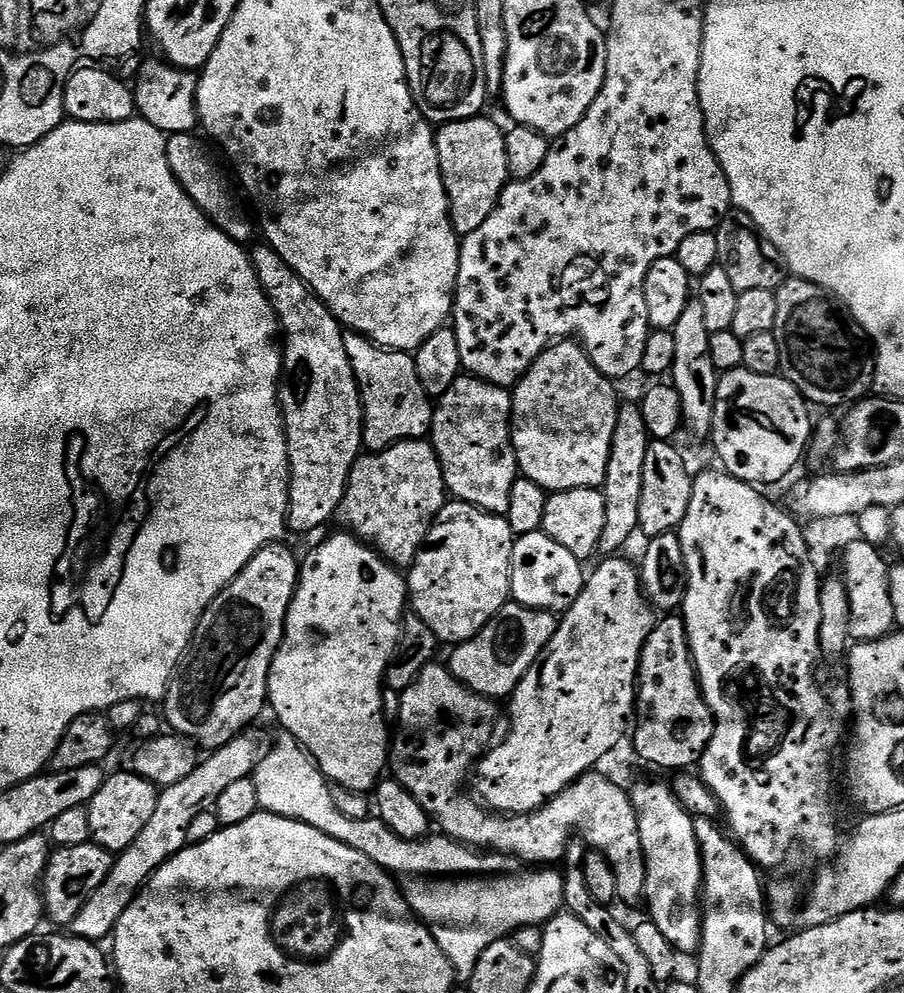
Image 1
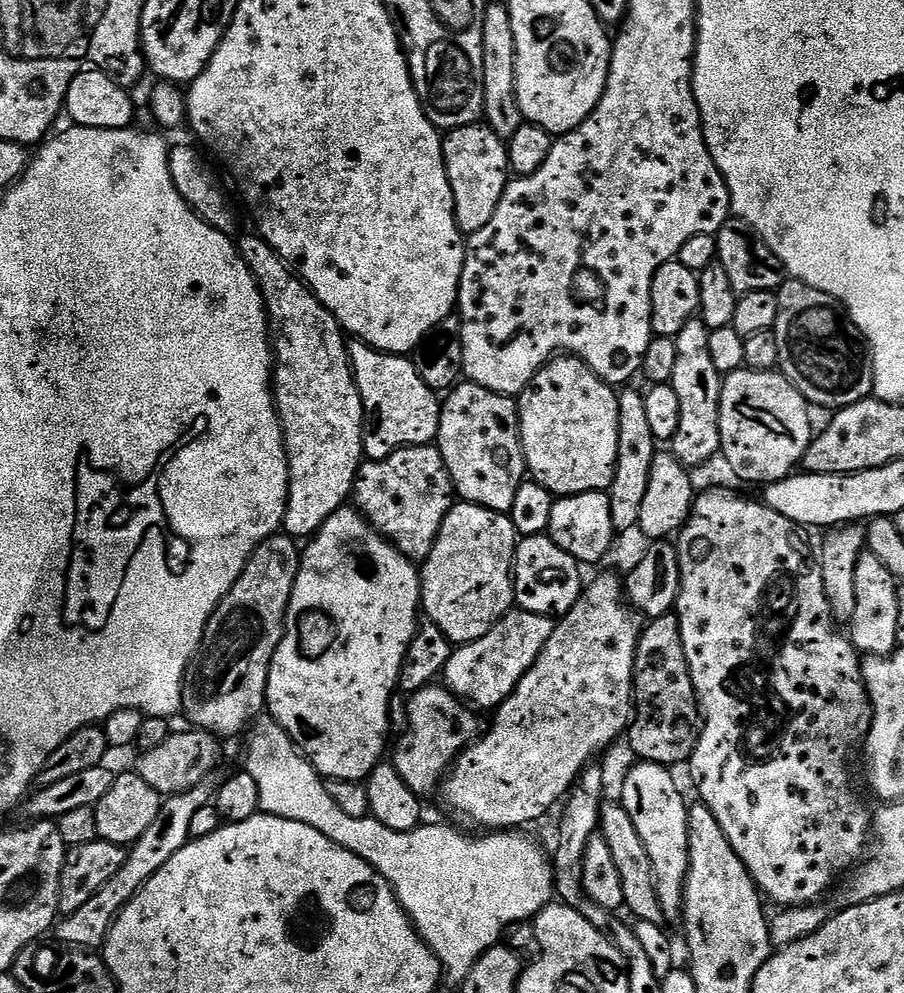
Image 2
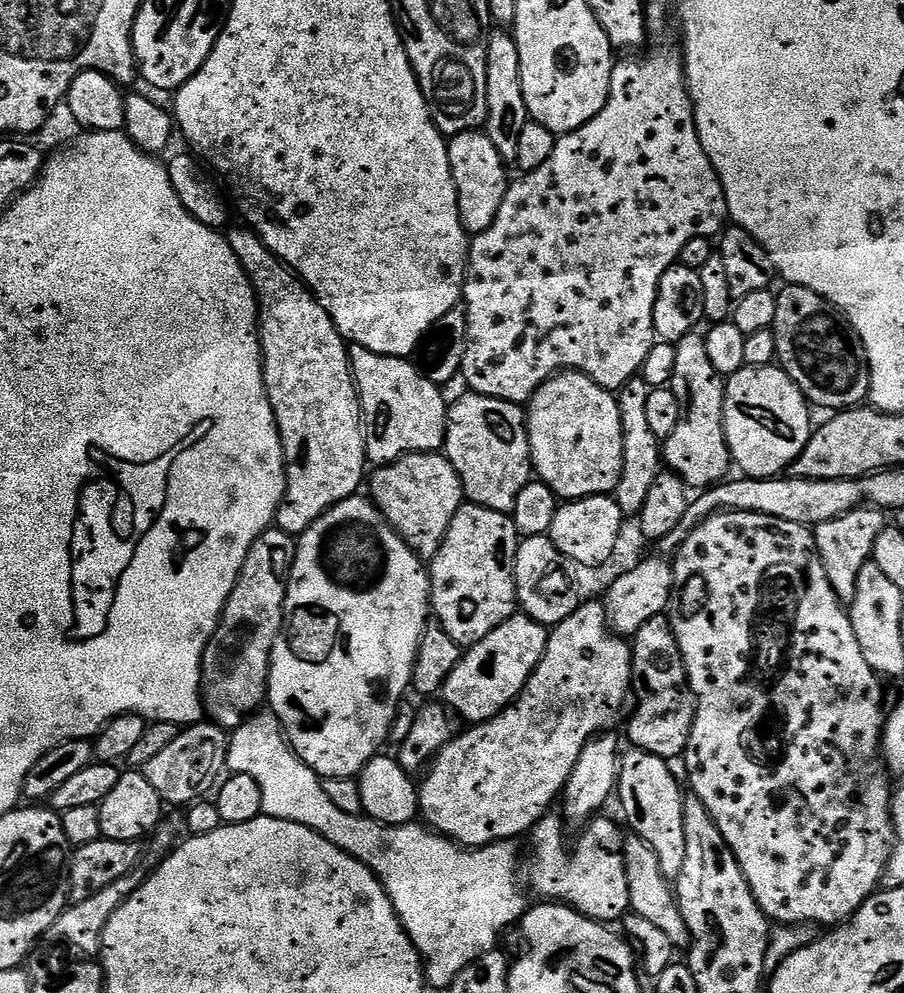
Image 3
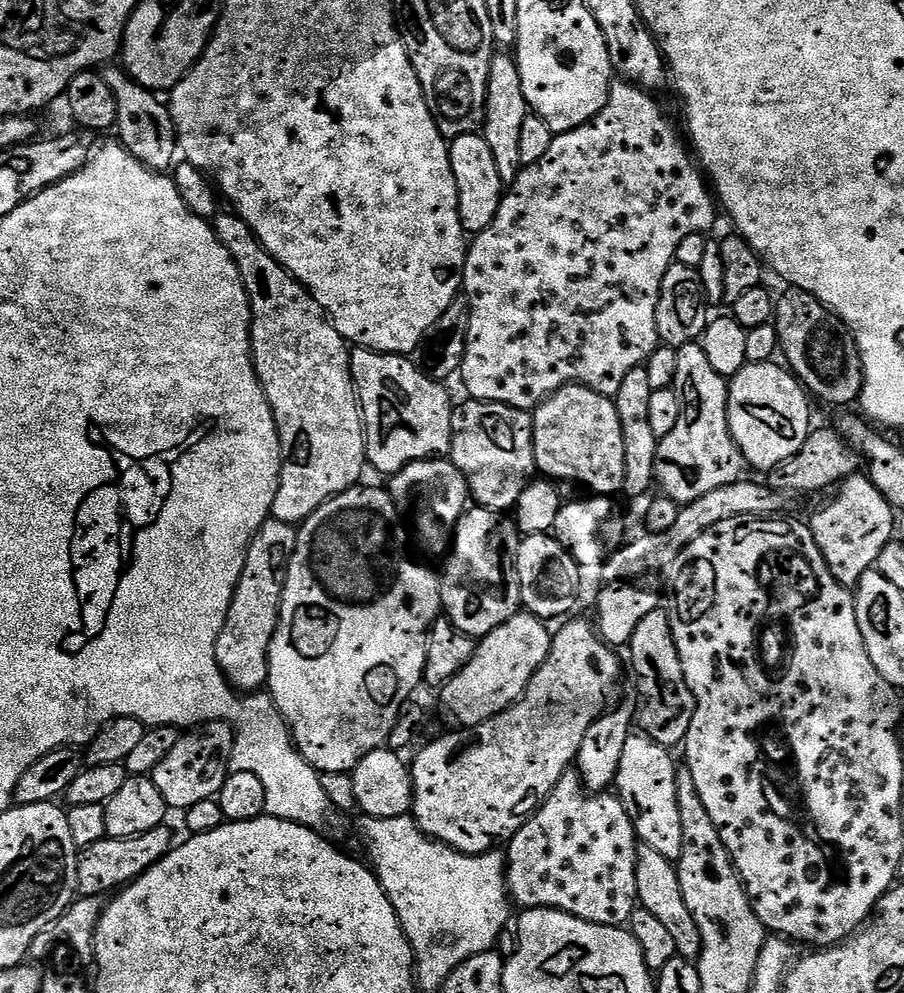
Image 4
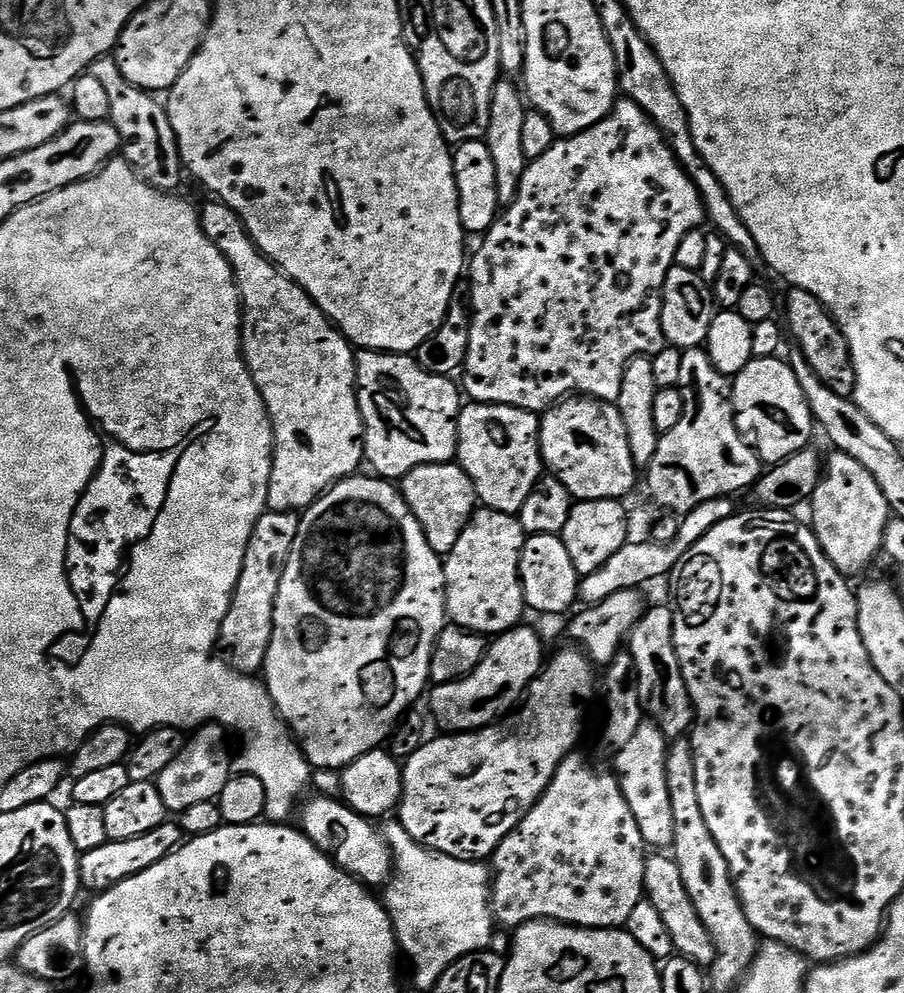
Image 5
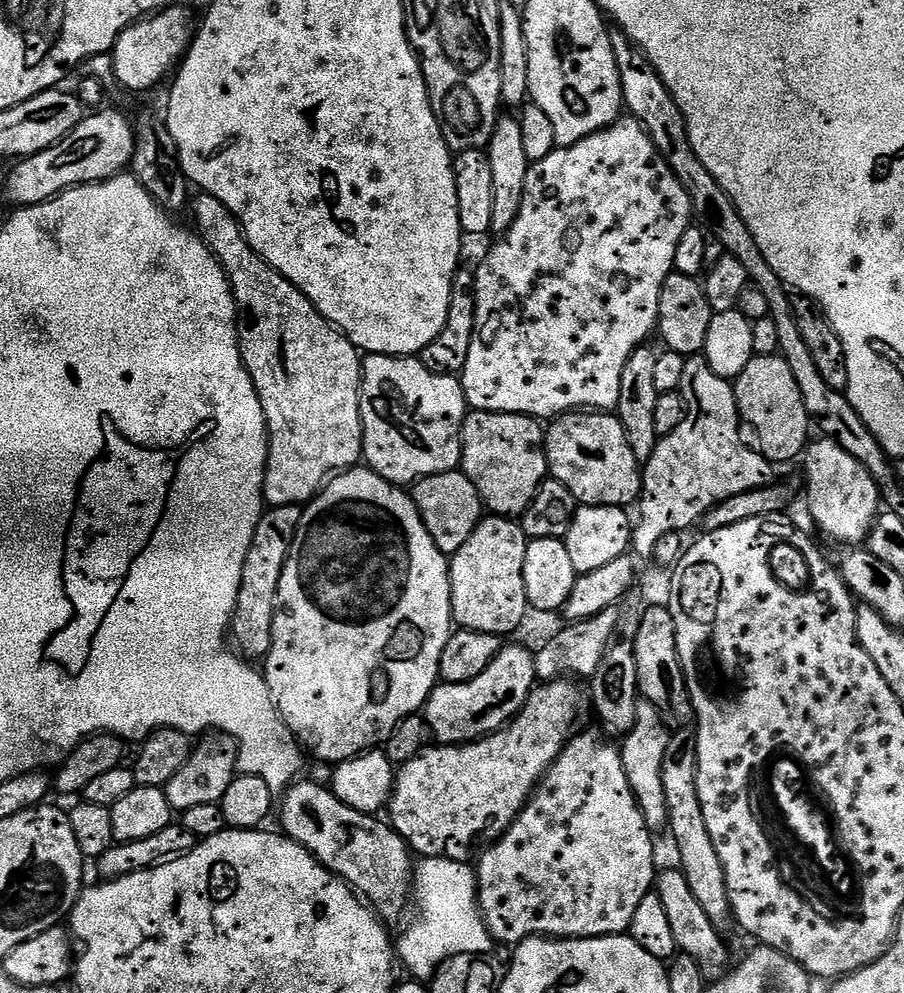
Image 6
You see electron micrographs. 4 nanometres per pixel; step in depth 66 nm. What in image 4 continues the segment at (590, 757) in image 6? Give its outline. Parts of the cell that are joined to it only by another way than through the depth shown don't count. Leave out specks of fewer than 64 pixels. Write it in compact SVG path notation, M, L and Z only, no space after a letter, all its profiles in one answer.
M575 770L562 774L555 790L525 820L522 831L510 837L506 847L507 892L513 901L521 899L521 909L557 908L586 922L624 926L632 916L632 911L638 907L638 841L630 814L626 814L619 795L589 794L580 780L579 772Z

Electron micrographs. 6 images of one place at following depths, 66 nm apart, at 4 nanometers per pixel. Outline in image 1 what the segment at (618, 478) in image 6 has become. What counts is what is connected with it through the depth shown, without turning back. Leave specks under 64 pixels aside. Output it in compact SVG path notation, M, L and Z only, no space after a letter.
M564 338L545 348L544 353L530 366L530 370L526 370L526 374L514 385L514 391L512 392L512 434L510 443L516 451L516 466L519 475L530 482L538 482L538 486L542 486L545 492L549 494L565 492L566 490L582 490L583 488L603 489L606 466L610 462L610 450L612 449L612 439L616 429L616 409L618 407L616 388L617 385L613 381L609 380L607 376L603 376L592 365L592 359L588 357L588 353L579 343Z

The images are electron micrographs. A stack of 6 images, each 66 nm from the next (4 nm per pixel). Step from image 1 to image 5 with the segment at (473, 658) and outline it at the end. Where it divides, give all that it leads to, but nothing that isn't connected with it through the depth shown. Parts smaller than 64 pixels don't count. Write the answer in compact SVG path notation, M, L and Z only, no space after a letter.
M517 626L509 632L501 632L489 643L482 662L464 680L455 680L449 684L437 684L431 689L430 707L437 725L441 724L448 734L457 732L477 732L487 724L495 724L497 720L509 715L523 701L528 685L540 675L545 663L544 644L540 636L532 628Z

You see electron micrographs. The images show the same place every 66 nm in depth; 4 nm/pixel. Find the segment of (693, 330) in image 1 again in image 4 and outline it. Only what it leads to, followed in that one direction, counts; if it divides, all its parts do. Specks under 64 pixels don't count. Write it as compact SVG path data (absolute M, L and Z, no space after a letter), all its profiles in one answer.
M703 343L687 344L676 349L678 354L678 374L675 387L683 401L682 418L678 418L678 426L666 438L660 441L656 455L655 483L661 488L667 499L678 505L686 505L702 498L702 494L710 494L710 490L718 490L718 486L730 486L735 480L745 475L744 456L738 450L728 425L728 385L729 381L714 366L710 366L710 358L706 358Z

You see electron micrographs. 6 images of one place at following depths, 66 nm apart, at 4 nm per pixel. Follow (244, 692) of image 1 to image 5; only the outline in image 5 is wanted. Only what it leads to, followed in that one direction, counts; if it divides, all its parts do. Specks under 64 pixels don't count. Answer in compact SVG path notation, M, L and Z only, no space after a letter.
M265 511L262 518L254 526L254 534L250 534L250 542L246 546L246 558L242 562L242 574L238 578L238 586L232 595L230 610L226 610L226 618L220 627L220 644L230 655L231 663L236 671L245 674L256 674L263 669L264 659L270 646L270 638L274 630L274 606L278 598L278 586L282 582L282 574L286 570L286 562L294 550L294 538L298 538L300 516L295 512Z

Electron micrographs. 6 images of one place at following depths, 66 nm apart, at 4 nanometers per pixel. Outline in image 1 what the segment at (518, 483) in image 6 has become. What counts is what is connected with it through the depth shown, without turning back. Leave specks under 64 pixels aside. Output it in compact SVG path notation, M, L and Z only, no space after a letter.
M462 374L446 390L446 394L438 397L432 414L432 430L430 443L438 462L442 466L445 489L455 499L466 502L483 512L492 512L495 516L505 515L510 506L510 490L518 479L516 451L510 443L512 434L512 392L488 384L477 376Z

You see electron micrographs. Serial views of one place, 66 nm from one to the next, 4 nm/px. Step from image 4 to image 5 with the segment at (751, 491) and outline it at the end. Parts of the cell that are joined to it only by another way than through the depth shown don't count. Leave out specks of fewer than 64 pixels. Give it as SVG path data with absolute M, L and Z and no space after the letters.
M719 496L710 502L699 504L694 510L683 513L680 525L678 526L678 534L674 534L674 542L669 544L657 544L655 542L647 542L648 544L635 544L629 542L622 546L622 550L618 550L618 554L614 554L614 558L610 558L610 562L606 562L606 566L602 566L598 570L594 570L594 574L583 577L580 581L580 590L578 593L581 601L585 605L591 606L598 602L606 602L606 598L610 598L610 594L618 594L618 590L630 590L631 588L643 589L644 584L648 584L651 580L660 580L671 577L672 571L680 565L680 560L690 551L694 545L699 542L714 526L718 526L718 522L722 522L726 518L737 515L738 507L735 499Z

